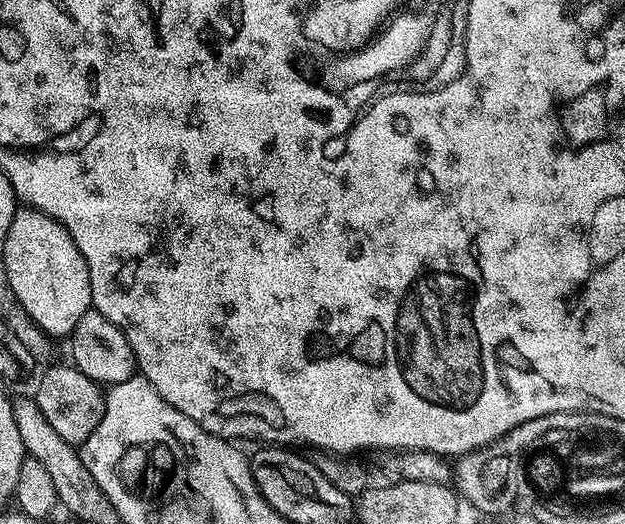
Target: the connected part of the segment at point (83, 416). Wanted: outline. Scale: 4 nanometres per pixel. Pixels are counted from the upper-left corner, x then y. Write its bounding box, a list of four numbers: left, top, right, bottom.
[34,364,106,447]

